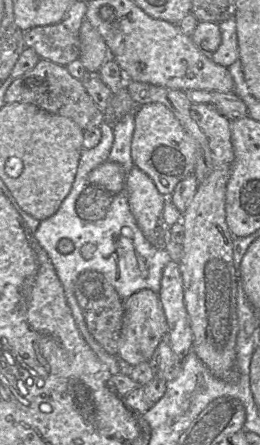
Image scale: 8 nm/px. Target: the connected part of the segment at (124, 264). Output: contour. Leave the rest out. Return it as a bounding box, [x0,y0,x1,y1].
[34,121,172,317]

